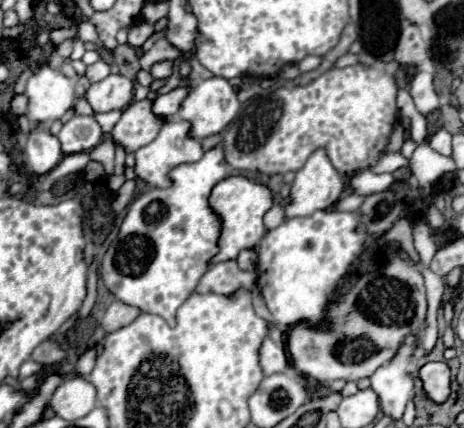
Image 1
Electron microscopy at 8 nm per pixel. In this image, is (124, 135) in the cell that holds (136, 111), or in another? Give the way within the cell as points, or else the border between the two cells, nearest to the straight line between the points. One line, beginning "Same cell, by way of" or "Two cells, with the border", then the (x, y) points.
Same cell, by way of (123, 124)

